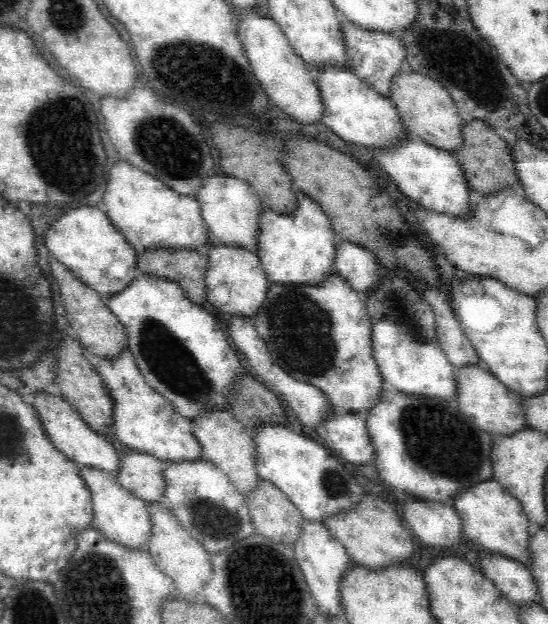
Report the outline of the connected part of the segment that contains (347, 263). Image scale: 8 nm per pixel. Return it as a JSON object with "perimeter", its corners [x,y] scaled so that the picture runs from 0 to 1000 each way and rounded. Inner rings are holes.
{"perimeter":[[[617,385],[615,389],[609,420],[613,439],[626,444],[657,473],[672,470],[692,439],[684,409],[651,391]]]}

